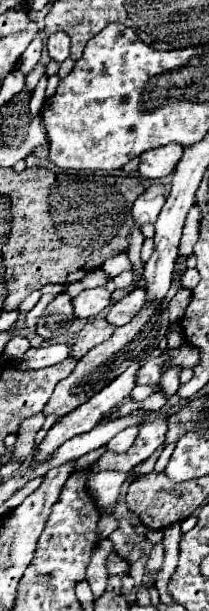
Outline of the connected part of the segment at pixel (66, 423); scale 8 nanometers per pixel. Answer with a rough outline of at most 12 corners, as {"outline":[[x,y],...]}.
{"outline":[[138,363],[60,417],[34,459],[98,425],[130,395]]}

